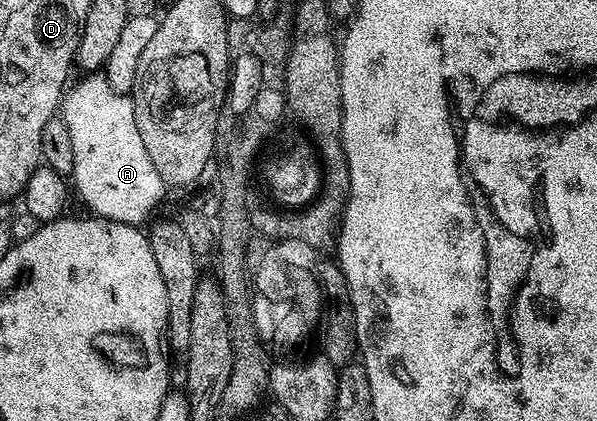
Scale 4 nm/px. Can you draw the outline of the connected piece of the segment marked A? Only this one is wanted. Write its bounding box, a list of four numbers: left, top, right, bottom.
[62,73,164,224]

